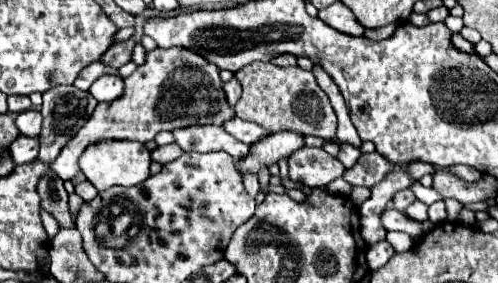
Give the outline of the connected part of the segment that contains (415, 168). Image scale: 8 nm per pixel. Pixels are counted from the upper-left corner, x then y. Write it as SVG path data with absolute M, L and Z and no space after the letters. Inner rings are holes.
M416 161L416 163L408 163L404 169L406 169L406 173L410 173L414 179L420 179L420 177L426 175L426 173L434 173L434 169L432 169L430 165L420 163L420 161Z

